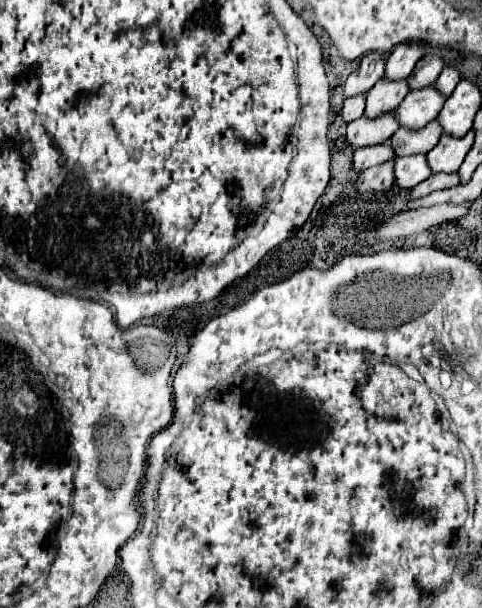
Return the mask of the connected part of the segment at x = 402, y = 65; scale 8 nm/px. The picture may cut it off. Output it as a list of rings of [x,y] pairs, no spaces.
[[[403,43],[391,51],[385,63],[385,79],[397,81],[409,77],[415,63],[421,59],[421,45],[419,43]]]

